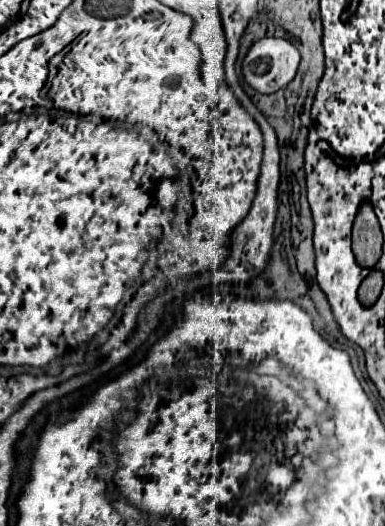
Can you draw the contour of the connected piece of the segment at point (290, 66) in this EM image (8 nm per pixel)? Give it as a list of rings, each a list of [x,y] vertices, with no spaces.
[[[265,37],[257,41],[243,59],[241,73],[253,89],[271,89],[259,93],[275,93],[297,75],[301,55],[287,39]]]

